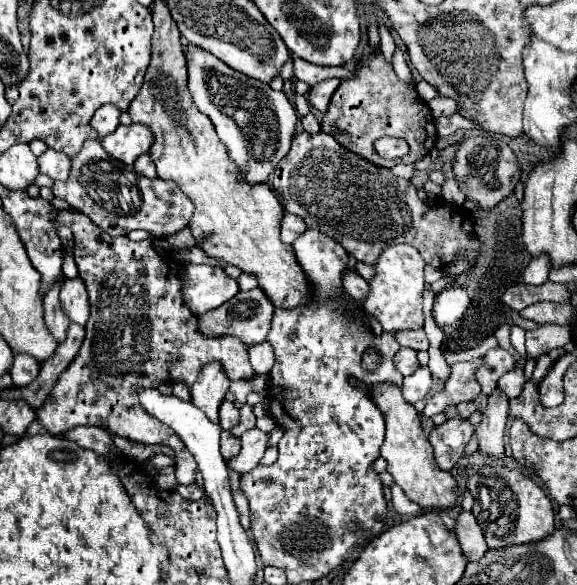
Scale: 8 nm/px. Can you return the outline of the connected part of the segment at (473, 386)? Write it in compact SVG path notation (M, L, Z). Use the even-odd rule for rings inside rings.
M481 359L469 363L457 363L451 367L451 377L447 385L427 399L427 407L423 409L425 417L433 417L435 413L443 413L449 405L459 405L463 401L475 401L481 393L479 383L473 377L471 363L481 363Z

